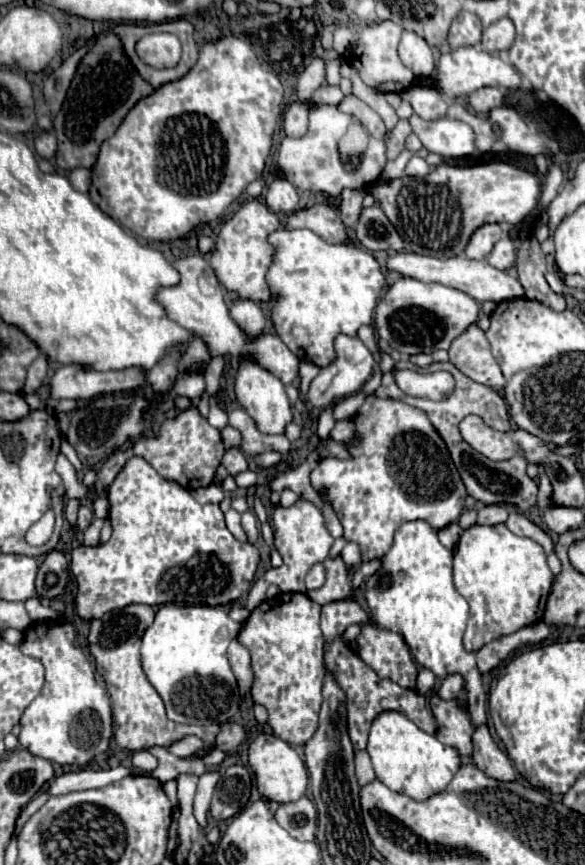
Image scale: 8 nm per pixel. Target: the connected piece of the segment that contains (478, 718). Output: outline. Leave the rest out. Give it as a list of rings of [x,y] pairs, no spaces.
[[[405,522],[395,532],[395,542],[383,556],[381,570],[367,578],[365,596],[371,610],[371,620],[381,628],[399,632],[413,650],[417,664],[429,668],[437,678],[445,678],[447,674],[463,676],[471,722],[477,726],[487,720],[487,694],[481,684],[475,653],[463,648],[469,604],[461,594],[457,594],[453,586],[451,566],[453,552],[439,542],[437,532],[427,522]]]

